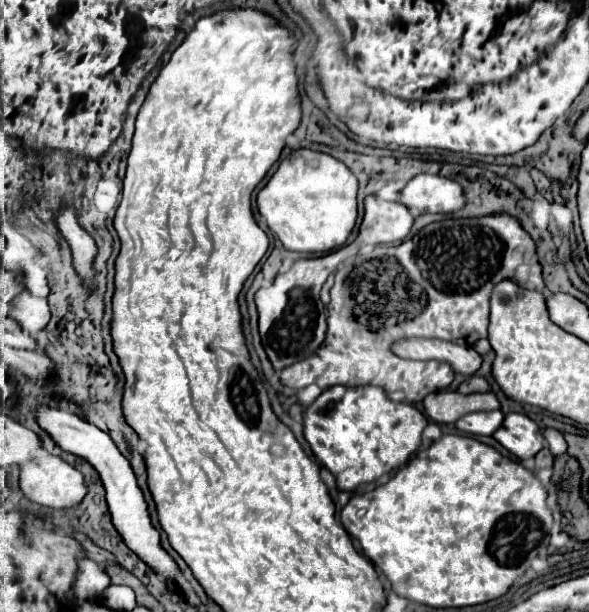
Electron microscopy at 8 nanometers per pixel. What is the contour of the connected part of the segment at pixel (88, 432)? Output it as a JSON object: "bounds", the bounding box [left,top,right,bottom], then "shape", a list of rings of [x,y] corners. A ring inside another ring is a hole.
{"bounds":[36,406,178,584],"shape":[[[52,406],[40,408],[40,412],[36,412],[36,422],[64,452],[76,454],[78,458],[84,458],[94,466],[94,470],[100,474],[102,484],[106,488],[106,500],[108,500],[108,508],[110,508],[116,530],[122,534],[124,542],[128,544],[128,548],[132,552],[136,552],[158,576],[162,576],[168,584],[172,584],[174,574],[178,572],[178,566],[170,558],[170,554],[160,546],[160,534],[150,524],[146,502],[144,502],[142,490],[136,484],[136,476],[130,468],[130,462],[120,454],[120,450],[110,440],[110,436],[104,434],[102,430],[98,430],[96,426],[92,426],[90,422],[86,422],[66,410],[52,408]]]}

